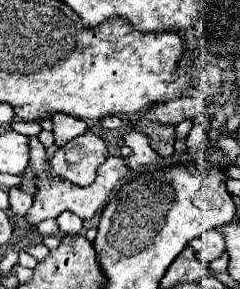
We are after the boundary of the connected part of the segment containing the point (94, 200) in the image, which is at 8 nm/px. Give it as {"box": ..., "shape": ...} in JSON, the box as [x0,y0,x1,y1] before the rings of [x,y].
{"box":[28,137,132,223],"shape":[[[30,137],[30,167],[32,167],[32,173],[34,173],[34,179],[36,179],[36,195],[34,195],[34,205],[32,209],[28,211],[28,219],[32,223],[40,223],[44,219],[50,219],[50,217],[58,217],[60,213],[64,211],[74,211],[78,217],[82,219],[92,219],[100,209],[106,207],[106,203],[110,201],[110,195],[114,195],[122,183],[126,181],[128,173],[132,173],[132,169],[128,167],[126,159],[124,157],[110,157],[100,169],[98,169],[98,175],[96,175],[96,181],[88,187],[78,187],[74,183],[68,183],[66,179],[60,179],[58,175],[52,175],[48,171],[48,157],[46,157],[46,149],[44,145],[36,139],[36,137]]]}

